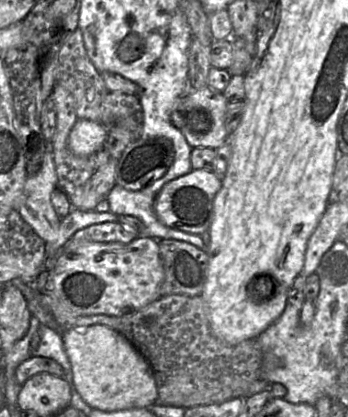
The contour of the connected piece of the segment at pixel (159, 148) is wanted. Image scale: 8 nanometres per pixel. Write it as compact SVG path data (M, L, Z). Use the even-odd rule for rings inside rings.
M138 138L126 147L118 160L116 185L129 191L139 191L162 177L174 158L174 147L170 139Z

